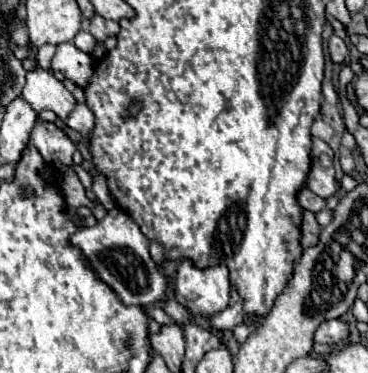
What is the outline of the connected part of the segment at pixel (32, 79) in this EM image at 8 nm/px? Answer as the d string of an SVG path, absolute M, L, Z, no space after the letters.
M39 66L31 72L27 72L23 100L29 102L35 112L53 110L61 120L67 120L77 104L73 94L51 72L47 72Z

